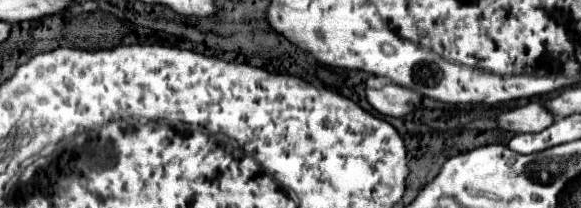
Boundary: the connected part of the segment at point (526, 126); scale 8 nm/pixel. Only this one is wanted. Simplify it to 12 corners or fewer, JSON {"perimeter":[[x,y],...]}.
{"perimeter":[[539,103],[495,117],[511,133],[537,133],[553,123]]}

